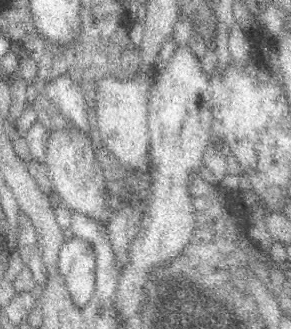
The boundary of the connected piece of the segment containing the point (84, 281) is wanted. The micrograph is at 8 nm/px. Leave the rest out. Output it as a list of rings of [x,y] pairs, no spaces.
[[[73,237],[62,246],[58,268],[73,306],[83,311],[96,291],[96,262],[91,248]]]

